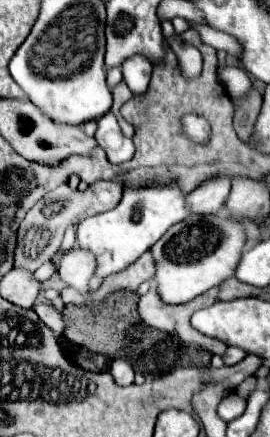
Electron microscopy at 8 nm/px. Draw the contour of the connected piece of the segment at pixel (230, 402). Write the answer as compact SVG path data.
M230 393L226 395L220 405L218 405L218 415L224 419L224 421L232 421L234 417L240 417L246 409L246 399L236 395L236 393Z

